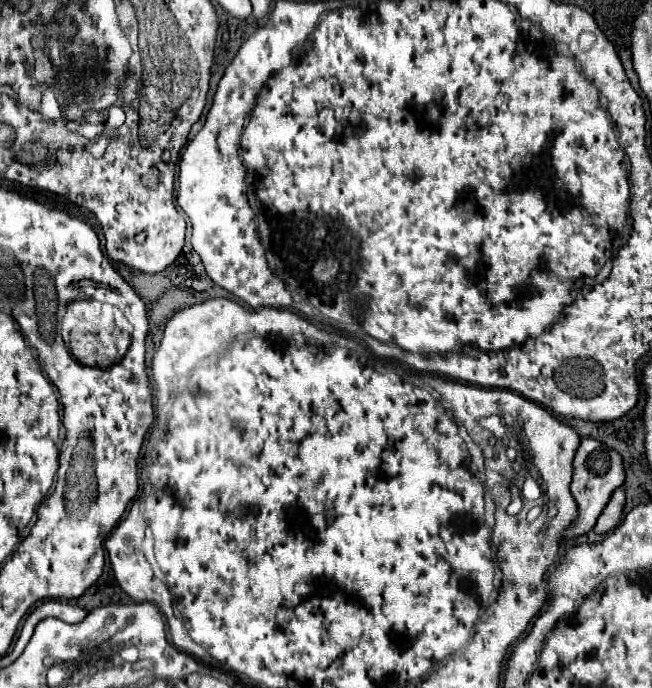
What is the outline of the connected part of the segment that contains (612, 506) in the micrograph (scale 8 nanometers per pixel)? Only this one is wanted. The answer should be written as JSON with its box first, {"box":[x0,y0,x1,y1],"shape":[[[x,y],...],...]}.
{"box":[594,488,624,534],"shape":[[[618,488],[612,492],[610,496],[610,502],[606,504],[606,508],[602,510],[596,526],[594,526],[594,532],[596,534],[608,534],[610,530],[616,528],[616,524],[620,522],[620,516],[622,516],[622,508],[624,508],[624,490]]]}

